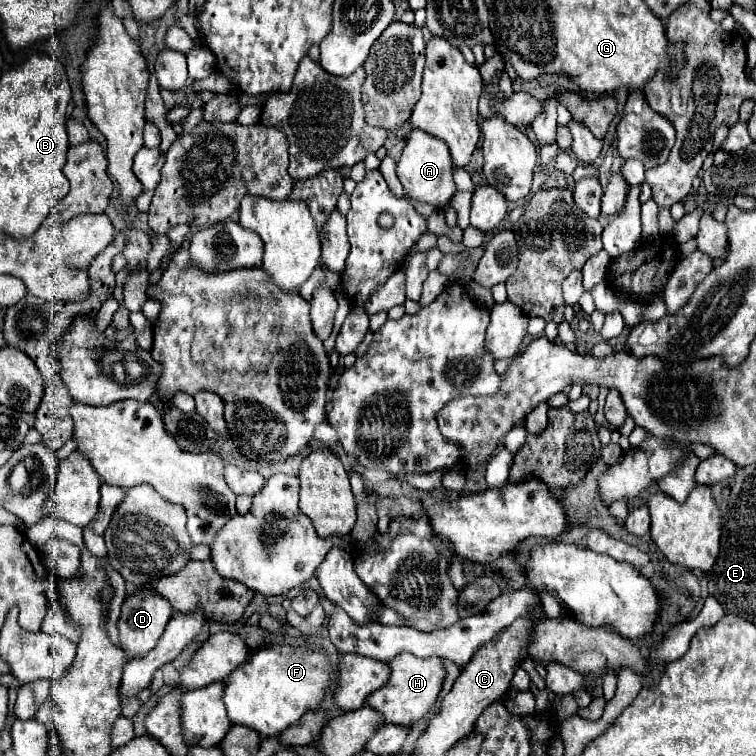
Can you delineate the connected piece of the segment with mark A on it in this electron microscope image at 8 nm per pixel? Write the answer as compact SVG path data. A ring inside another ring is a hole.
M411 129L395 171L411 201L421 201L421 203L431 203L435 207L443 207L449 203L449 199L455 193L451 155L449 155L447 145L441 139L421 129Z

